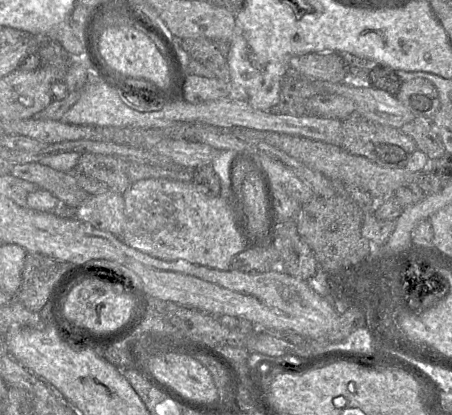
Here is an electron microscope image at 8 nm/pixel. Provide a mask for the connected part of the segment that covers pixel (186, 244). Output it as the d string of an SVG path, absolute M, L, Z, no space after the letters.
M143 179L131 182L123 193L125 225L121 239L152 257L188 262L217 270L229 270L237 254L245 250L227 199L209 196L192 182Z

